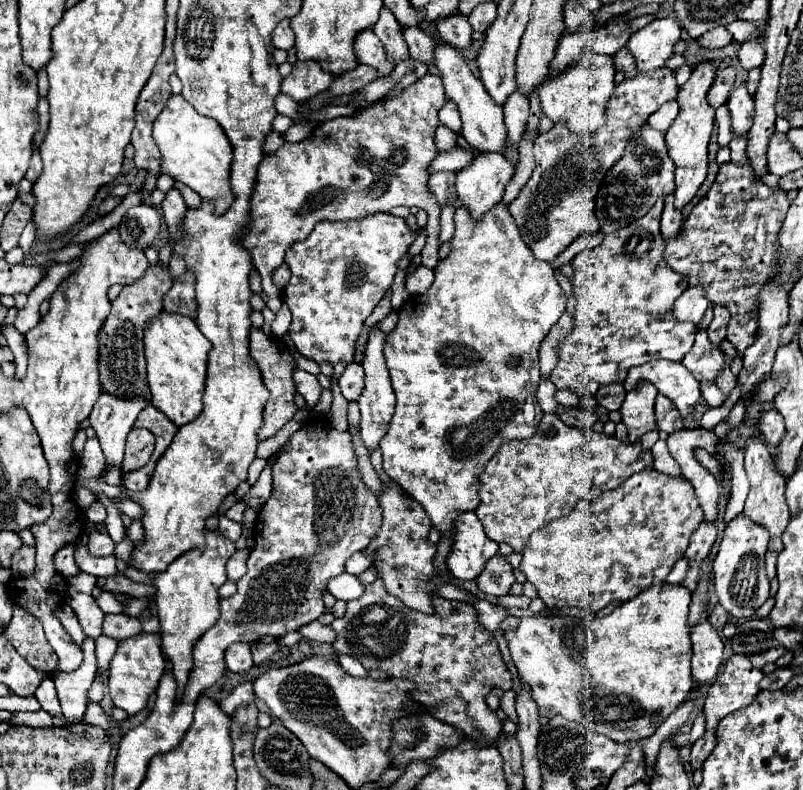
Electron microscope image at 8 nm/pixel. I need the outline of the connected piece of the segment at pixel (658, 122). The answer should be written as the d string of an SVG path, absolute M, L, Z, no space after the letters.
M677 101L665 103L665 105L661 105L655 113L651 113L651 115L649 115L649 123L653 125L653 129L659 129L661 133L665 133L665 131L671 127L671 123L675 121L677 111L679 111Z

